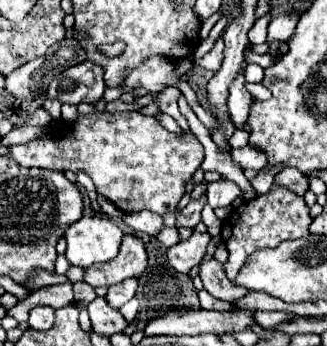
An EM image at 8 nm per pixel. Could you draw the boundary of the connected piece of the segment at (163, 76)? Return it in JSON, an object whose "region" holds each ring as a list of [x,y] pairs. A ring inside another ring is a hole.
{"region":[[[151,57],[141,67],[134,69],[125,81],[125,89],[145,87],[150,93],[163,91],[170,86],[181,89],[187,103],[191,105],[191,109],[195,111],[195,115],[199,117],[199,121],[205,127],[213,127],[211,113],[197,103],[195,91],[191,89],[191,85],[187,85],[187,81],[181,81],[179,75],[175,75],[175,63],[173,61],[163,59],[163,57]]]}

